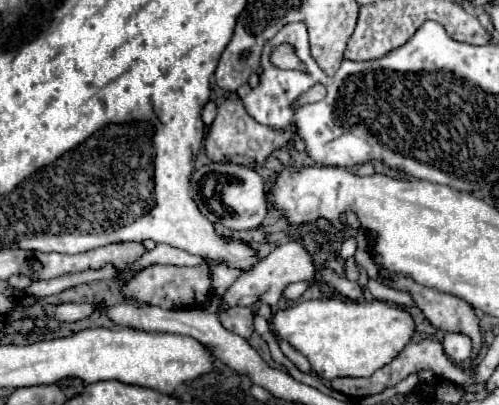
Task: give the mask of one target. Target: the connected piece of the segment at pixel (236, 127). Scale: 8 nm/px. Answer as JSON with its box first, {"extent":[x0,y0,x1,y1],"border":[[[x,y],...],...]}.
{"extent":[205,94,295,166],"border":[[[233,94],[231,98],[227,98],[219,110],[217,110],[217,118],[213,120],[207,138],[205,138],[205,150],[207,156],[213,162],[235,162],[241,166],[255,166],[265,162],[267,156],[271,156],[271,152],[275,148],[281,148],[283,144],[287,144],[291,138],[295,136],[295,128],[287,128],[287,130],[271,130],[269,126],[263,126],[259,122],[255,122],[243,108],[241,100]]]}

